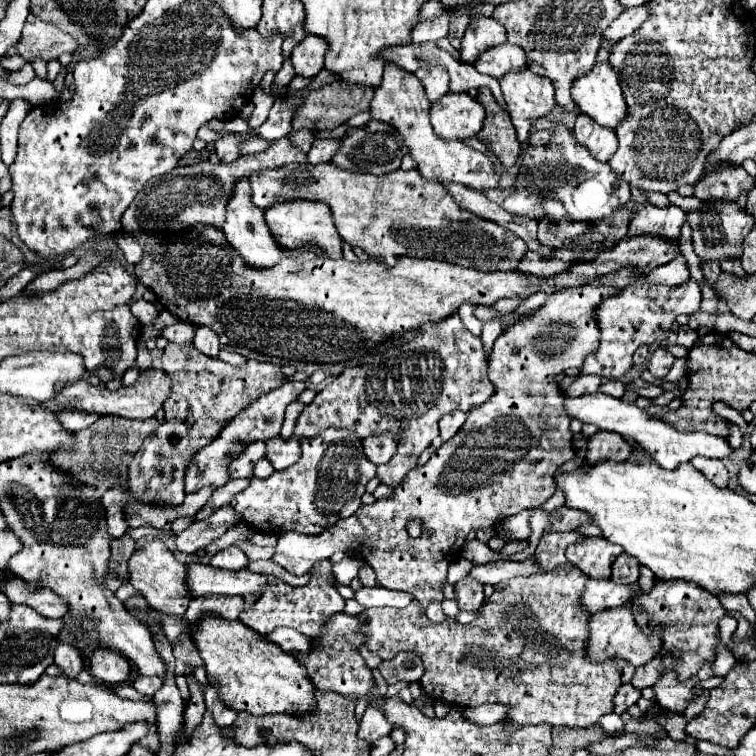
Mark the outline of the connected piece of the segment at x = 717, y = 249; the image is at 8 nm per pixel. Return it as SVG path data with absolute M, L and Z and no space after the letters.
M704 201L704 207L698 211L690 211L686 221L692 227L692 243L694 251L702 261L722 261L726 257L742 255L742 241L746 233L754 227L754 217L740 209L736 201Z

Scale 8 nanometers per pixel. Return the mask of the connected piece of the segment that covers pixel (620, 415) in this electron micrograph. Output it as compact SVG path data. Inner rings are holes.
M602 391L588 393L588 395L582 395L576 399L566 399L566 411L570 413L570 417L578 417L584 423L594 423L602 431L614 431L626 439L636 441L664 469L676 469L676 465L686 463L696 455L720 459L720 457L726 457L732 453L732 447L726 443L724 437L716 437L716 435L710 435L704 431L680 431L672 423L664 421L662 417L652 415L646 409L640 409L634 401L616 399Z

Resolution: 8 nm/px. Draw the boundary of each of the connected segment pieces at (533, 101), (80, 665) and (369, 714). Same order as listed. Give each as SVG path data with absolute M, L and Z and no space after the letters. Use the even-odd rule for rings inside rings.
M526 65L522 69L506 73L500 79L500 85L502 95L508 103L510 119L516 127L518 141L524 143L528 139L532 121L542 115L548 115L556 103L552 81L546 77L538 77Z
M58 643L54 651L54 663L62 669L66 677L76 677L84 669L84 657L82 653L68 643Z
M368 705L364 717L360 719L360 731L358 731L358 735L360 735L362 739L374 743L378 737L390 735L392 729L394 729L394 725L386 719L384 711L382 711L380 707Z

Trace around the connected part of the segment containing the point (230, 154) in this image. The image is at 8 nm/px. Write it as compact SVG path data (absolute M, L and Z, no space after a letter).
M224 137L216 141L216 153L222 163L232 163L236 157L240 157L238 153L240 141L244 141L244 137Z

